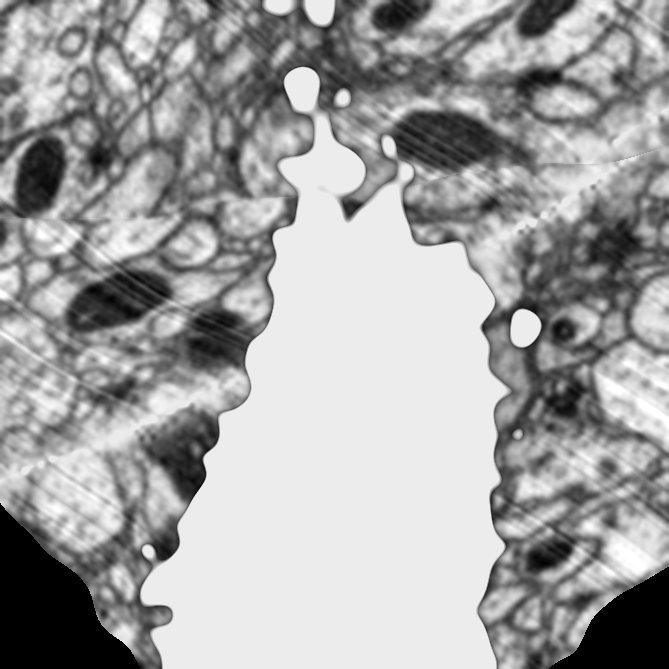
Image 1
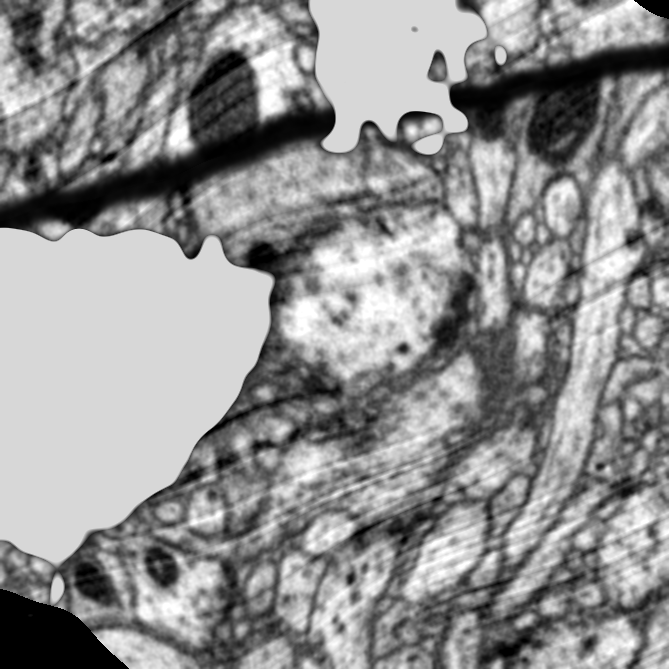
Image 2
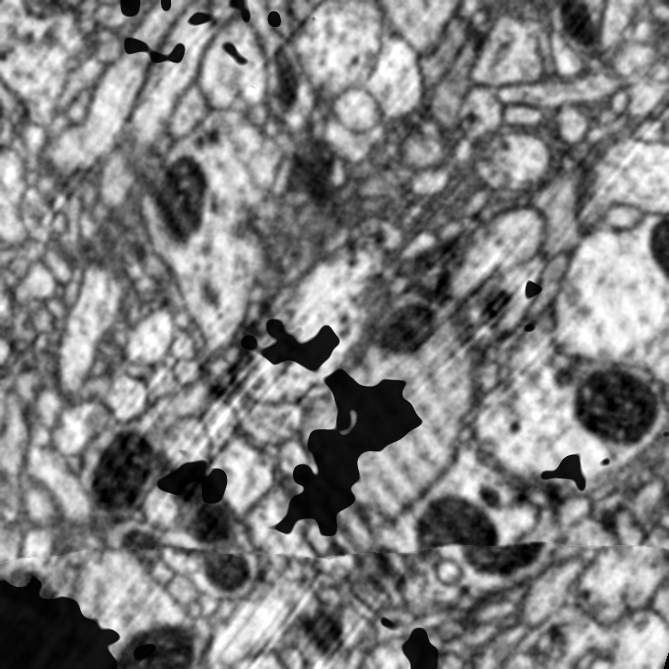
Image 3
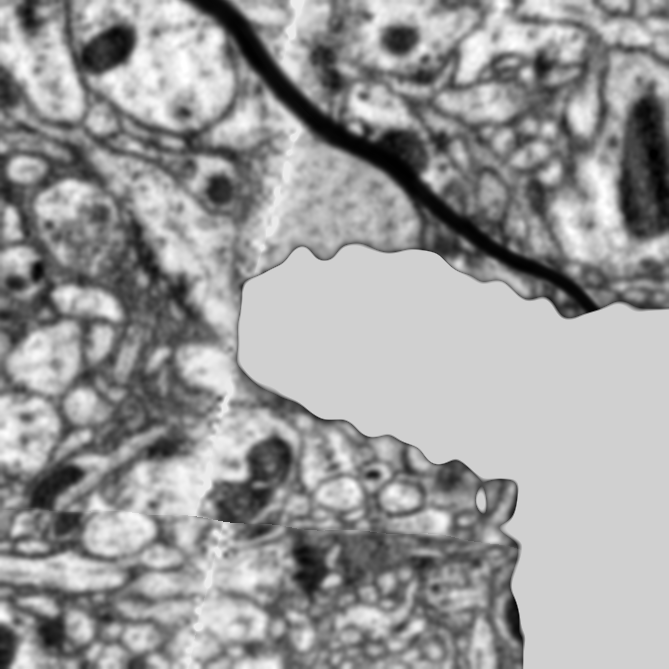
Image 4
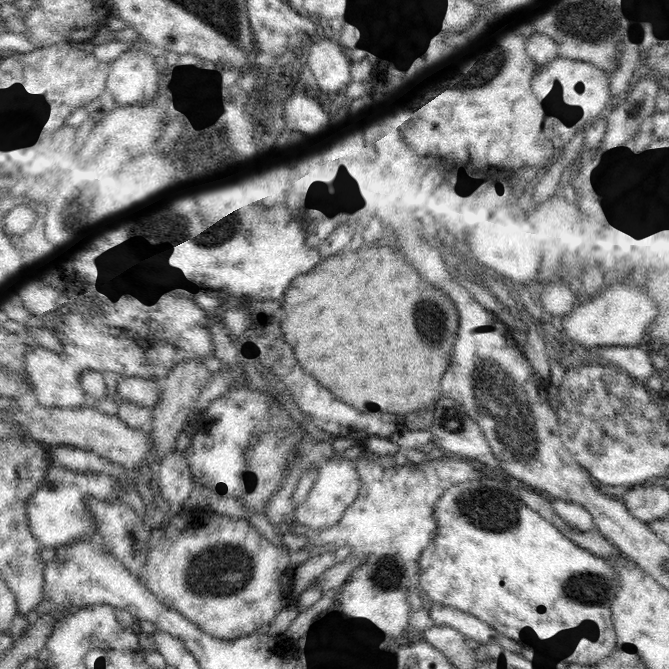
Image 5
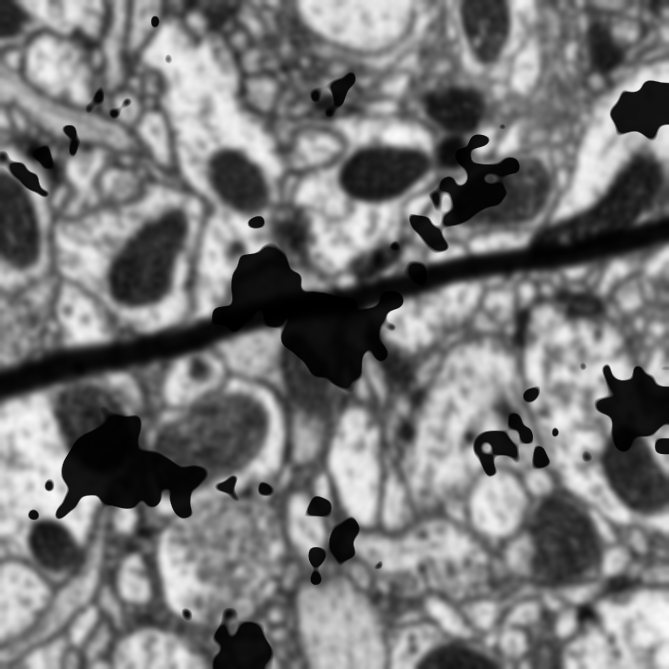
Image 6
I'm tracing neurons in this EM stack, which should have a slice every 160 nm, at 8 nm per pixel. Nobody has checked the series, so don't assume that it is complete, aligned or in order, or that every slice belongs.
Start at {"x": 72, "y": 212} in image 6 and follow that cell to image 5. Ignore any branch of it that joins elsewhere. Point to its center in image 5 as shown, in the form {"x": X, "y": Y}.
{"x": 174, "y": 482}

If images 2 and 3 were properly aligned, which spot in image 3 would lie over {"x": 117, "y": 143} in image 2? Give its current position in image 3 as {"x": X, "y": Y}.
{"x": 580, "y": 537}

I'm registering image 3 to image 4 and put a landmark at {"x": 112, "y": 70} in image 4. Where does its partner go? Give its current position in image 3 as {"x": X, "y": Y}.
{"x": 649, "y": 231}

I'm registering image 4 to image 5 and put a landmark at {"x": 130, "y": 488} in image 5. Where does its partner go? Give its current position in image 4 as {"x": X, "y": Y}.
{"x": 504, "y": 66}

